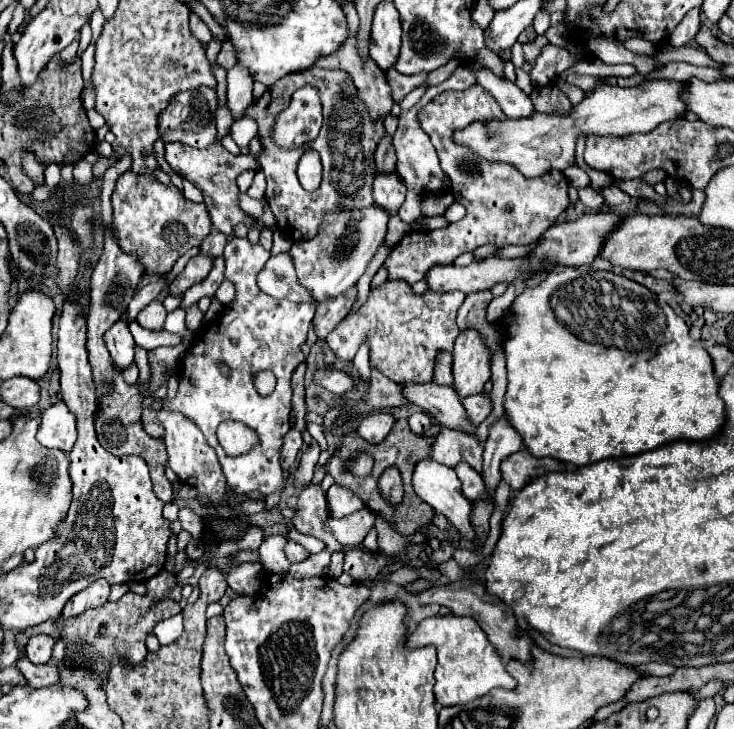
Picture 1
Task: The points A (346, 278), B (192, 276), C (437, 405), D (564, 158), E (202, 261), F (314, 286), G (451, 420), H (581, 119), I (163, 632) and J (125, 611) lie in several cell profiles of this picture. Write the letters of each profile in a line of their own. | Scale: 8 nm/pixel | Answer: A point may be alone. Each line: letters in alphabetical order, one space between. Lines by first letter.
A F
B E
C G
D H
I
J

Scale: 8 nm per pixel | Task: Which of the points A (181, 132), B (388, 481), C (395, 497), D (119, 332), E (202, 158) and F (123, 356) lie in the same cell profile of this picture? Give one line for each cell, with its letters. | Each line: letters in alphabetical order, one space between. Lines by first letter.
A
B C
D F
E

